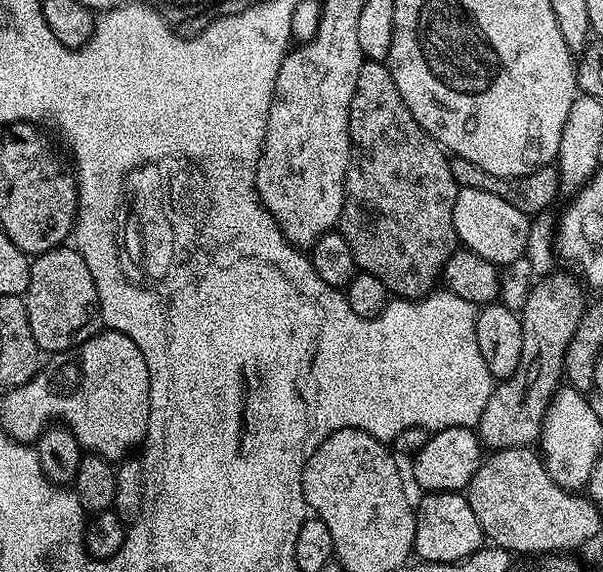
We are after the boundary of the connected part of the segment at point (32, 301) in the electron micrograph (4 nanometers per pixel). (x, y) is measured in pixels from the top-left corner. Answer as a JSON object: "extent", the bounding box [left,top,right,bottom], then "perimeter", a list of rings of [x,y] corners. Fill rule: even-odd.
{"extent":[25,246,104,353],"perimeter":[[[60,246],[31,260],[31,278],[25,293],[29,310],[29,326],[33,329],[33,338],[37,341],[40,353],[67,352],[79,348],[89,338],[93,338],[104,327],[97,286],[85,258],[81,258],[79,249],[74,246]]]}

